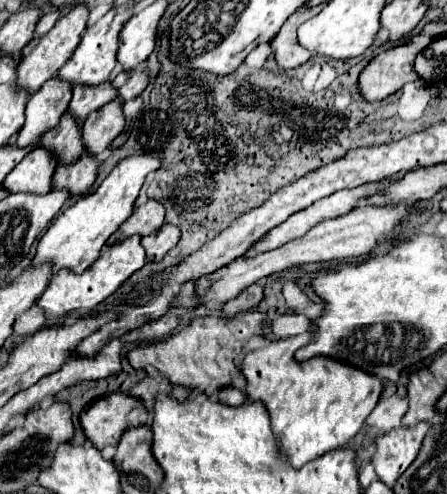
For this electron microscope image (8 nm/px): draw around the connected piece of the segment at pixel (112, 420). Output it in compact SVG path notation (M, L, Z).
M112 392L98 398L80 414L80 424L90 442L102 450L104 446L118 444L122 432L130 426L128 414L136 406L136 398L124 392Z

